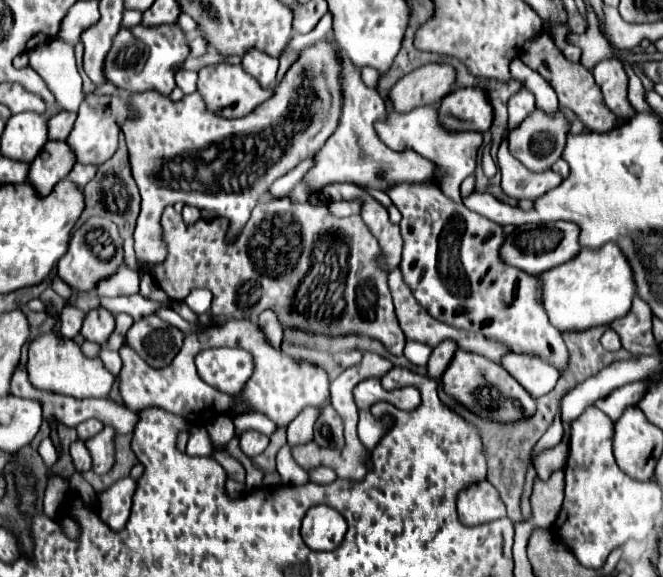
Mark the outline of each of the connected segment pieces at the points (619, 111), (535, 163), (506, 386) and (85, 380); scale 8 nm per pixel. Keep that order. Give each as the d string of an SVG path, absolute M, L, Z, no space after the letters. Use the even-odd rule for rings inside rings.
M605 58L595 64L591 70L597 74L597 84L605 96L607 106L619 116L619 118L631 118L633 106L627 98L627 74L617 58Z
M535 108L517 128L509 130L509 150L511 154L525 164L533 172L543 172L553 166L563 154L563 148L567 144L567 132L571 128L571 122L565 118L565 114L559 110L557 116L549 116L547 112Z
M455 350L443 374L443 384L449 396L469 406L475 414L487 416L491 420L515 422L535 412L535 398L531 398L529 392L501 364L495 364L493 360L467 350Z
M53 330L39 334L35 340L31 340L29 346L29 362L27 362L29 378L37 388L59 392L73 398L105 398L111 392L111 386L115 382L113 374L103 366L101 358L87 358L81 352L81 346L65 336L55 334Z

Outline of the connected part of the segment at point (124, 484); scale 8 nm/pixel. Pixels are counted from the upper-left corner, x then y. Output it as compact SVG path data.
M125 477L97 496L97 512L113 530L121 530L125 526L133 506L135 489L136 481Z

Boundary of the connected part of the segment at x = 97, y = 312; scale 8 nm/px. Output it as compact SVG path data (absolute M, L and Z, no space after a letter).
M95 308L87 314L83 328L81 328L81 334L85 336L85 340L97 342L97 344L107 344L113 330L115 330L113 312L105 310L105 308Z

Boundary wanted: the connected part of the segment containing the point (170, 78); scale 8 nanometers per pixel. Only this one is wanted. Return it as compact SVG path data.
M177 24L163 26L121 26L113 38L113 46L105 56L103 76L107 82L127 90L127 92L147 92L159 90L159 94L169 96L175 84L175 72L189 58L189 44L185 32Z

